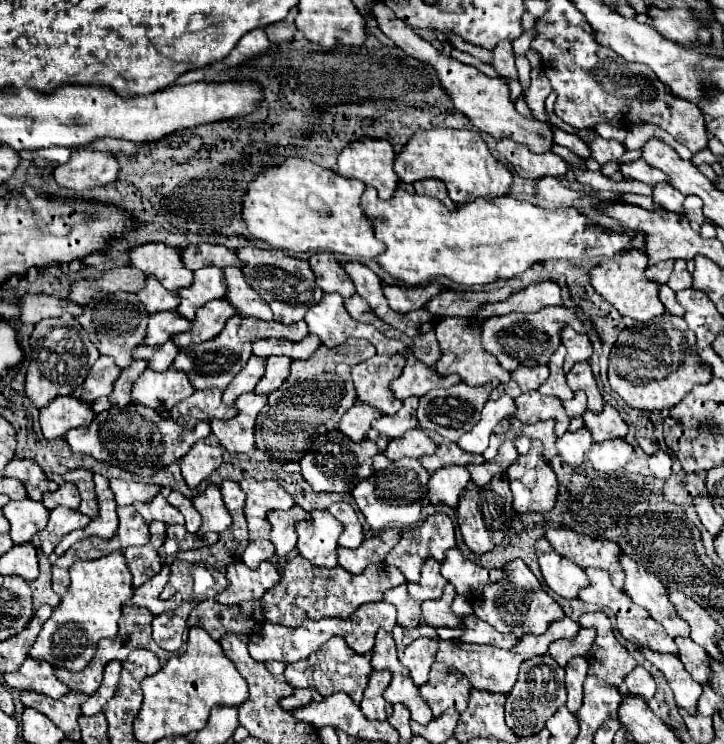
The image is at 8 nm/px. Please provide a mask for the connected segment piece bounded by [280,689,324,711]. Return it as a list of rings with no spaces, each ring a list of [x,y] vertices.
[[[296,689],[292,697],[286,697],[280,701],[280,707],[284,711],[294,711],[294,709],[300,709],[312,701],[322,701],[324,697],[320,693],[316,693],[316,689]]]

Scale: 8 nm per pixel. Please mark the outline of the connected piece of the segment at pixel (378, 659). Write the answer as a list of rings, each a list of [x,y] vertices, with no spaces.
[[[380,629],[376,633],[376,643],[374,643],[374,649],[372,649],[372,667],[376,671],[388,669],[392,673],[408,675],[408,669],[396,657],[396,645],[394,645],[394,639],[388,631]]]

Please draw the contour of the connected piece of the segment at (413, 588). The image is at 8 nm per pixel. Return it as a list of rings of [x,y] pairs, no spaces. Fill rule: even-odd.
[[[426,559],[422,567],[422,577],[418,583],[408,583],[408,593],[410,597],[418,601],[426,599],[440,599],[442,589],[448,581],[440,575],[440,563],[436,559]]]

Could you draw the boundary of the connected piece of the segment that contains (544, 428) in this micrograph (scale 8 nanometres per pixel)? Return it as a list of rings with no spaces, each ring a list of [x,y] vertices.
[[[540,421],[540,423],[534,423],[534,425],[526,425],[524,433],[530,437],[530,439],[538,439],[542,441],[544,445],[544,459],[550,461],[558,455],[554,443],[556,443],[556,435],[554,435],[554,421]]]

